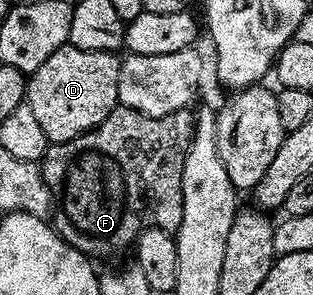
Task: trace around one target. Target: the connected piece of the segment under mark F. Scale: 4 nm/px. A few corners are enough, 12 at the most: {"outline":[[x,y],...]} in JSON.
{"outline":[[117,106],[39,161],[89,258],[182,222],[188,108]]}

